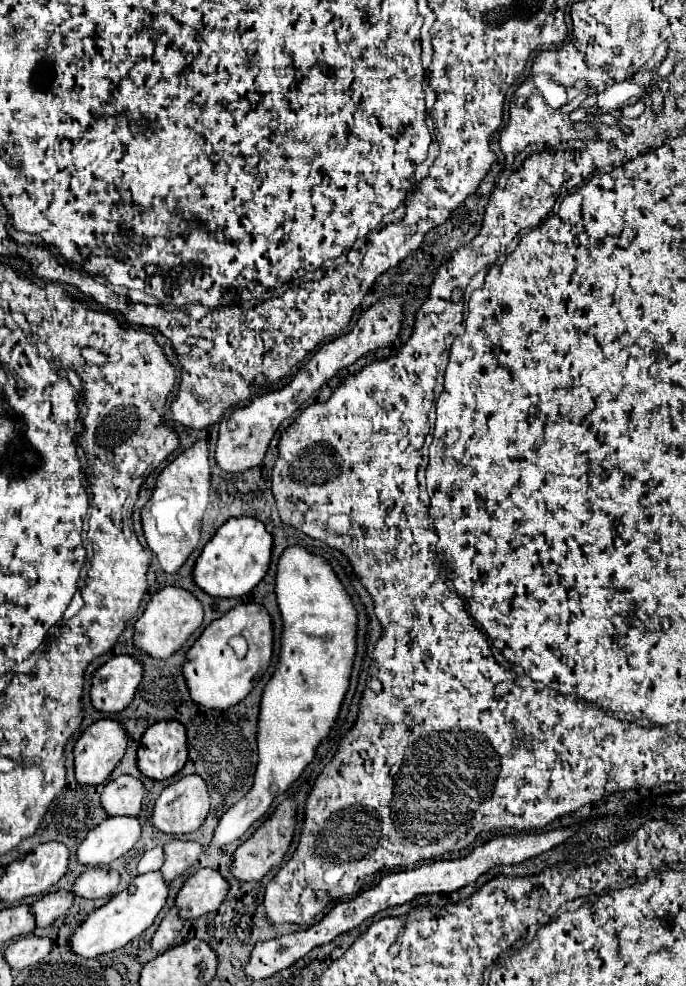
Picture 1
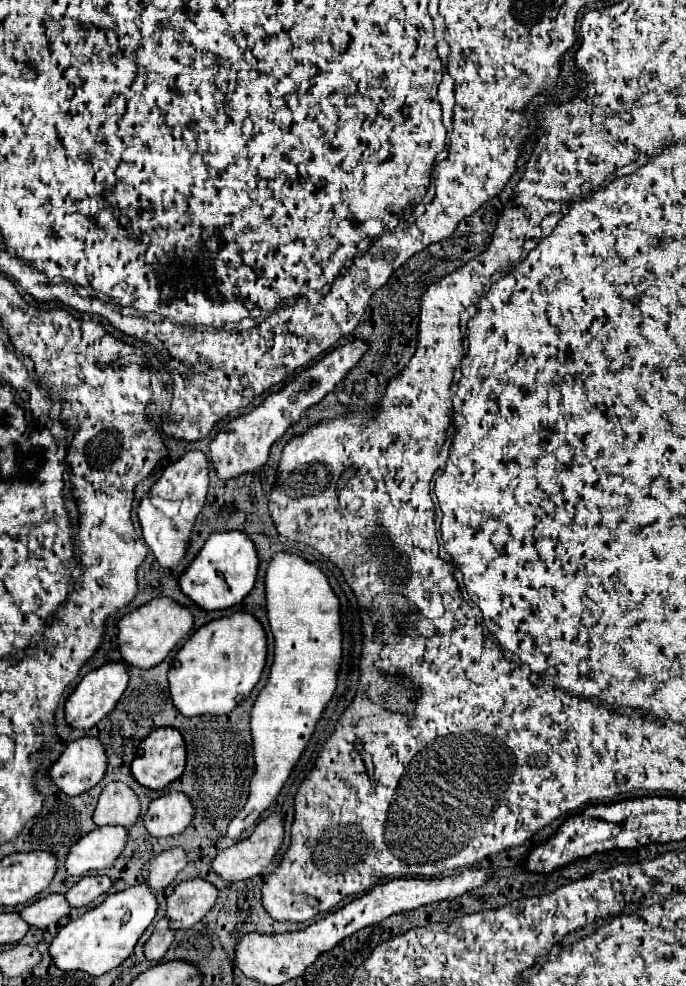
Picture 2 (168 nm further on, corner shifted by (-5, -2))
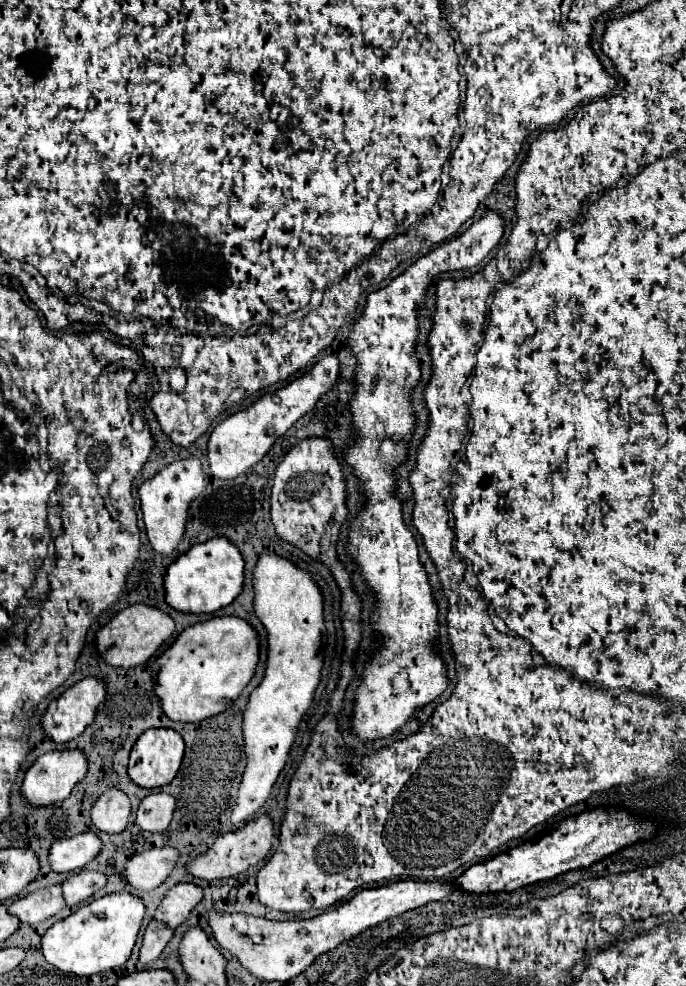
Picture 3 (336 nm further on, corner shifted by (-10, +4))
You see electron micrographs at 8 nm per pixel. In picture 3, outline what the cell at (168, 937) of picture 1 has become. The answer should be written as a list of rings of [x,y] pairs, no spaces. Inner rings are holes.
[[[152,920],[144,930],[142,948],[140,948],[140,962],[142,964],[154,962],[162,954],[162,950],[170,942],[170,938],[172,938],[172,930],[166,928],[164,924],[160,924],[160,920]]]

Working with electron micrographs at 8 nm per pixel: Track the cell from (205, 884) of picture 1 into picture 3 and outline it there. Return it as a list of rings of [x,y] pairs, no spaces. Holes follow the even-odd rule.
[[[188,882],[176,884],[174,888],[170,888],[170,892],[164,896],[160,906],[156,908],[154,918],[162,920],[164,924],[168,924],[168,928],[174,930],[188,918],[190,910],[202,900],[202,896],[204,892],[194,884],[188,884]]]

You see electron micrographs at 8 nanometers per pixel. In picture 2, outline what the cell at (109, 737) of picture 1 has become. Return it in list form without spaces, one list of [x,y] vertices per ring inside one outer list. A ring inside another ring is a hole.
[[[97,736],[73,740],[59,760],[51,766],[49,776],[69,796],[79,796],[97,786],[107,772],[107,752]]]

